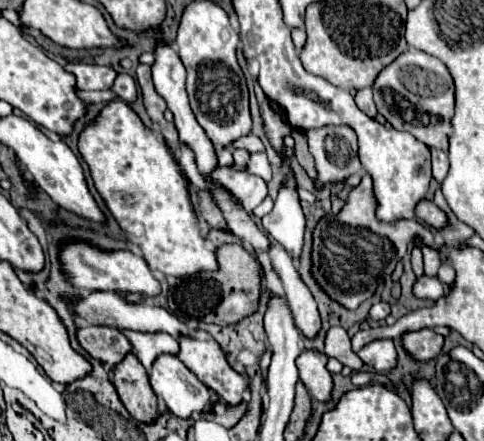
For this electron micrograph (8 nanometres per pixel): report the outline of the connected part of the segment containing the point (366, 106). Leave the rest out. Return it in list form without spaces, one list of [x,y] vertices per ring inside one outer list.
[[[371,87],[358,90],[354,96],[354,100],[359,109],[371,117],[371,119],[377,115],[377,109],[375,109],[373,91]]]

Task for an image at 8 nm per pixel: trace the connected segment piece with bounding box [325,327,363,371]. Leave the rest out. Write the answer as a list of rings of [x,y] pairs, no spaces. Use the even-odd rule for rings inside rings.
[[[331,327],[325,339],[325,353],[327,357],[335,357],[343,365],[351,367],[353,371],[363,369],[363,361],[357,357],[357,353],[351,349],[351,337],[343,327]]]

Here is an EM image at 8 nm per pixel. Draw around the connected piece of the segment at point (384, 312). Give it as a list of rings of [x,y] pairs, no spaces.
[[[379,301],[379,303],[375,303],[373,307],[371,307],[371,319],[375,319],[375,321],[383,321],[387,315],[391,313],[391,307],[389,307],[389,303],[385,303],[385,301]]]

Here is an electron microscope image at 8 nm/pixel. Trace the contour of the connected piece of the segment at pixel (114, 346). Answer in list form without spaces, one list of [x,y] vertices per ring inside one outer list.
[[[81,325],[77,331],[77,339],[91,357],[99,359],[101,363],[109,363],[109,367],[115,367],[129,353],[133,353],[133,347],[125,333],[115,327]]]

